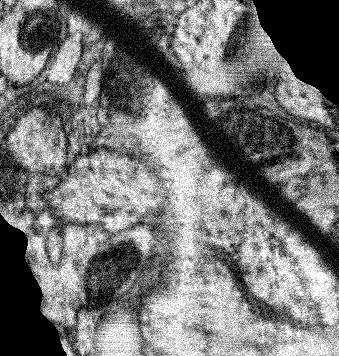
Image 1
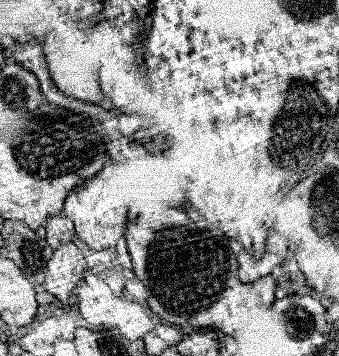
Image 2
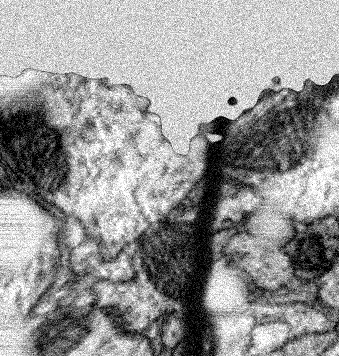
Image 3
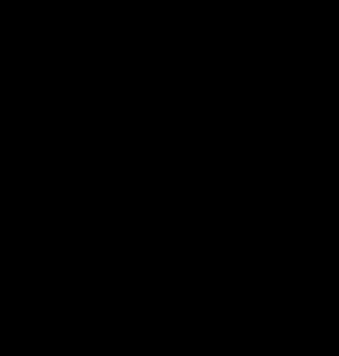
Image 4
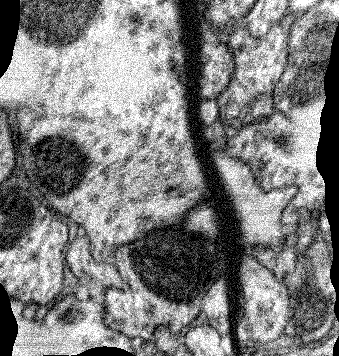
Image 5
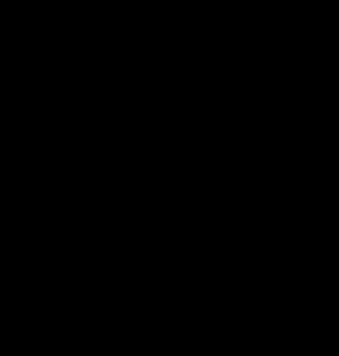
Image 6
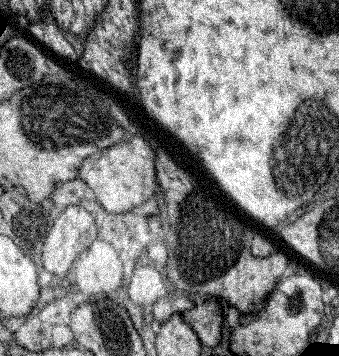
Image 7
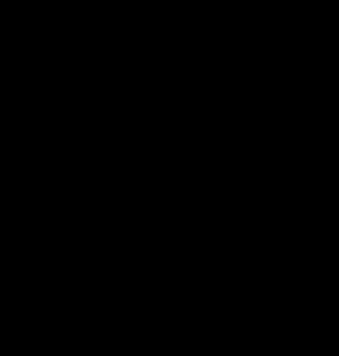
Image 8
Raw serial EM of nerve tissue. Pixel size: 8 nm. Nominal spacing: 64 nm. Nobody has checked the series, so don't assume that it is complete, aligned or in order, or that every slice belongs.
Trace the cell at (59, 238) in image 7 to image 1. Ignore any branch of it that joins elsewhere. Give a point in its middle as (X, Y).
(43, 143)

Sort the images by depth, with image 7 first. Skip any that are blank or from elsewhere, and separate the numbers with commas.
7, 2, 3, 1, 5

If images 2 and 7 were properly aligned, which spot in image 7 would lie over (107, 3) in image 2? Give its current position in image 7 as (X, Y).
(95, 20)

